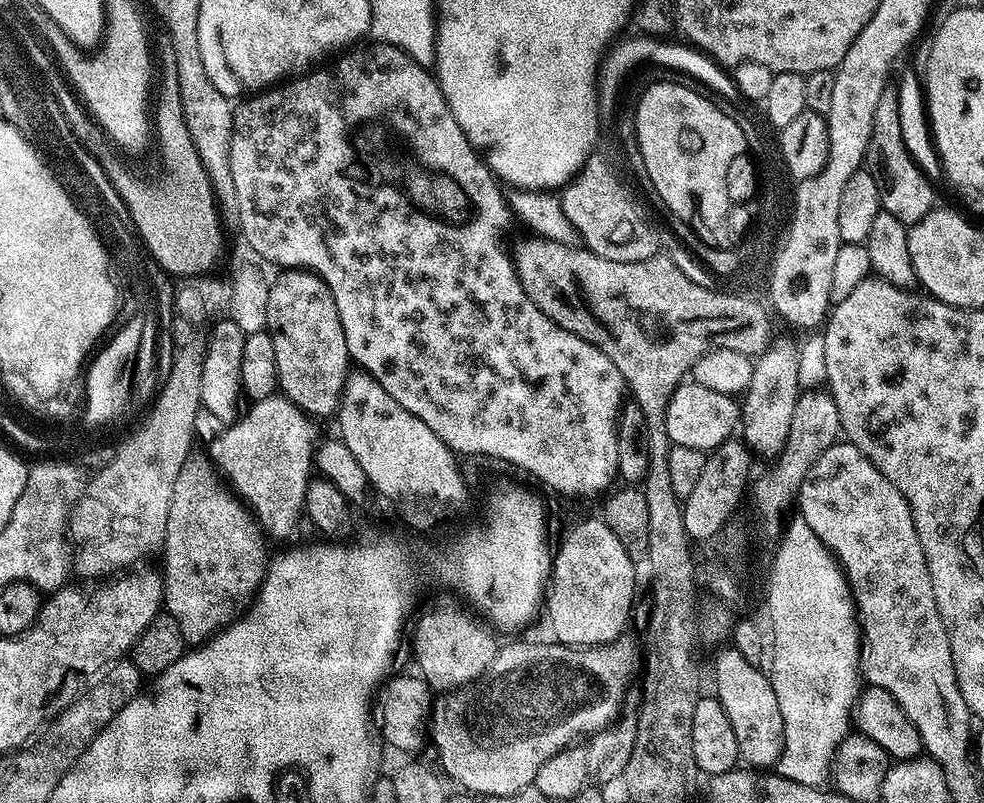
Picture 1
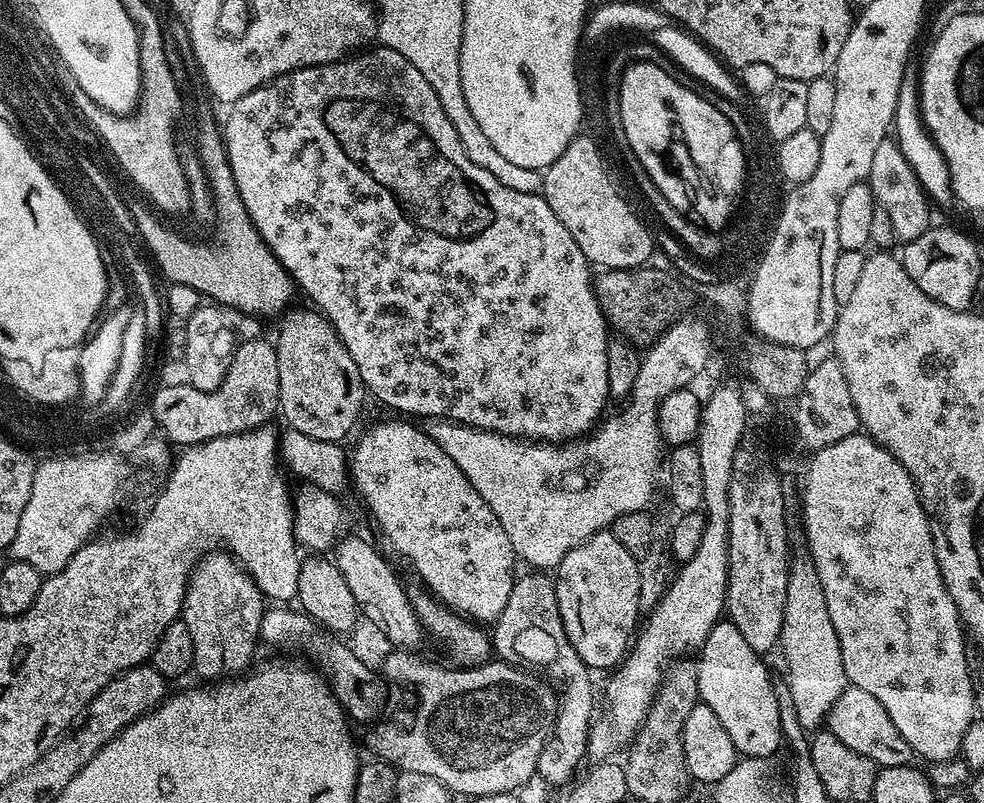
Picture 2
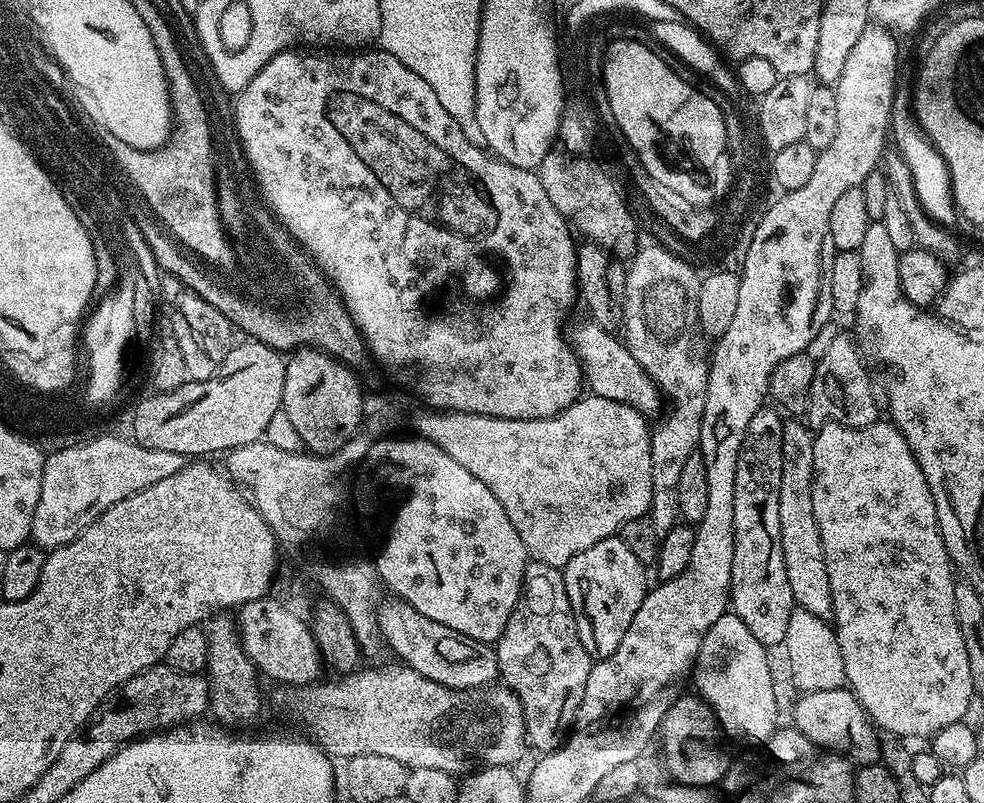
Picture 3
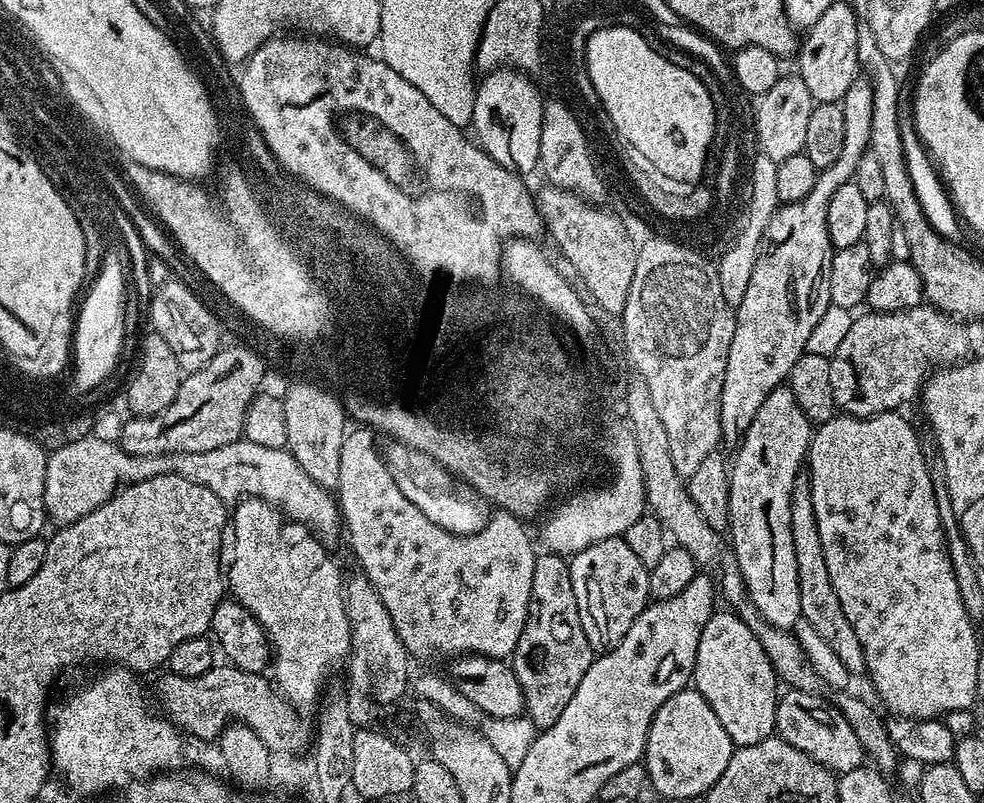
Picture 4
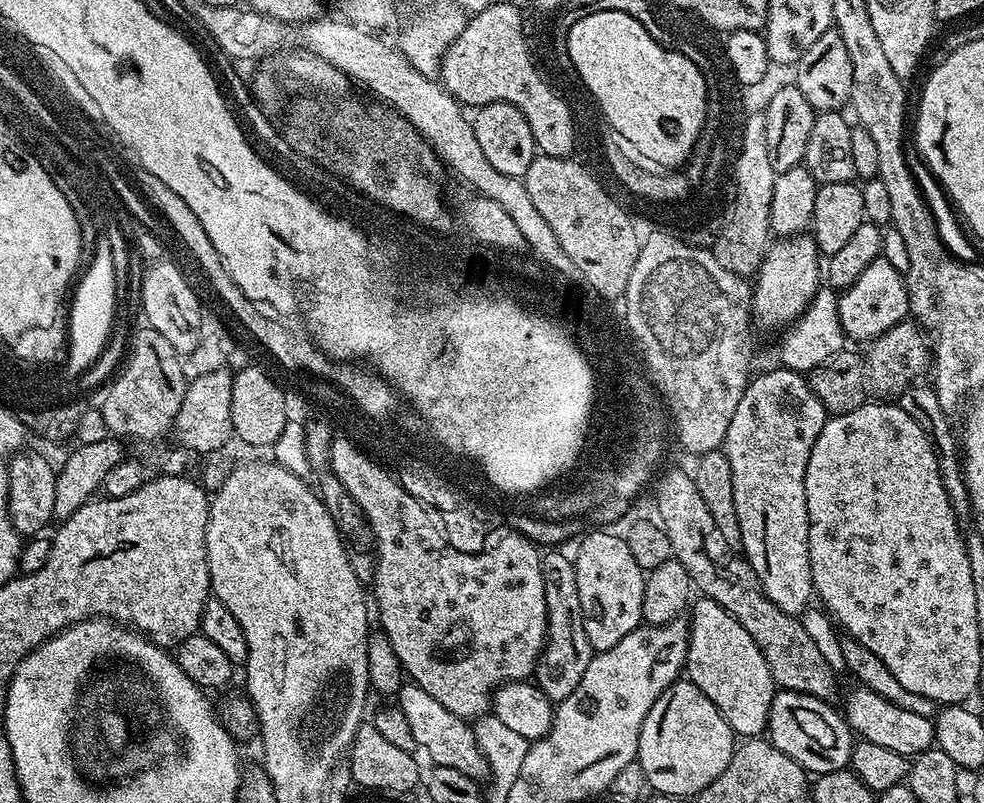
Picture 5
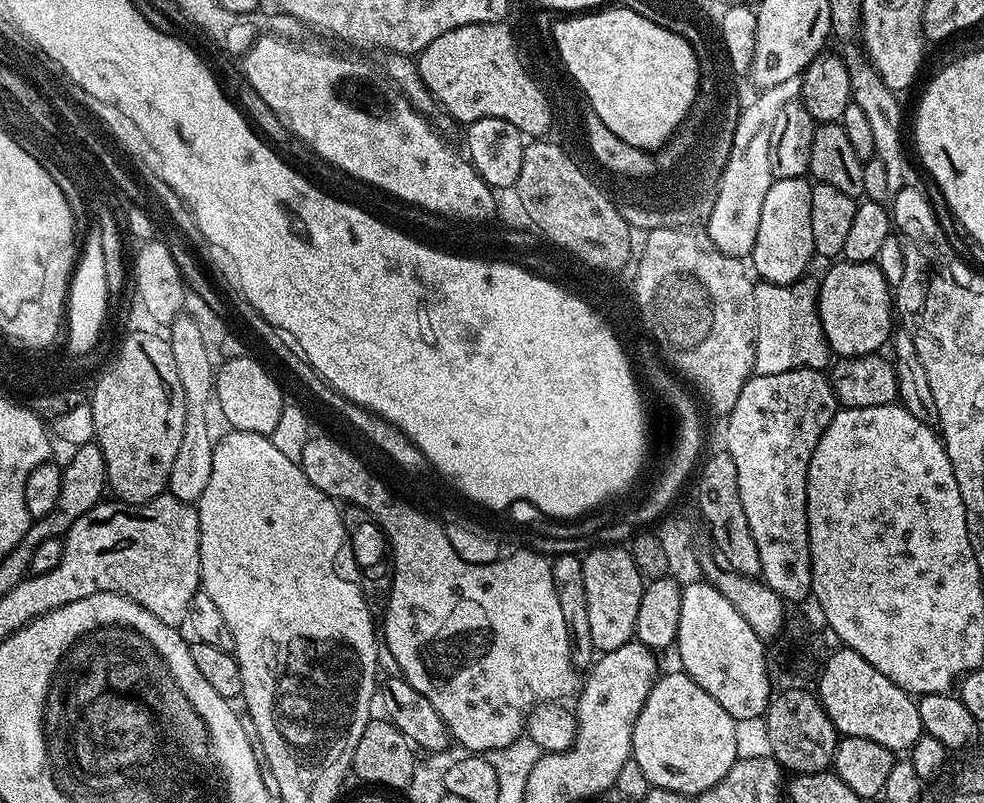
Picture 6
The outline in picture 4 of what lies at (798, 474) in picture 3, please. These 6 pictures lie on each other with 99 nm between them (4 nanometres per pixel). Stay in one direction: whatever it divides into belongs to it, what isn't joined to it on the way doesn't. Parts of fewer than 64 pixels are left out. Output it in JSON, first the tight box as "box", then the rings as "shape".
{"box":[790,475,868,677],"shape":[[[807,475],[797,476],[790,504],[790,532],[794,538],[794,562],[798,562],[798,602],[802,602],[800,615],[820,637],[830,645],[830,650],[846,666],[849,677],[863,677],[868,671],[862,642],[854,634],[854,626],[846,619],[842,611],[842,602],[838,602],[838,593],[834,591],[834,582],[830,582],[830,570],[826,570],[826,554],[822,554],[822,537],[818,534],[818,518],[814,518],[812,501],[812,481]]]}

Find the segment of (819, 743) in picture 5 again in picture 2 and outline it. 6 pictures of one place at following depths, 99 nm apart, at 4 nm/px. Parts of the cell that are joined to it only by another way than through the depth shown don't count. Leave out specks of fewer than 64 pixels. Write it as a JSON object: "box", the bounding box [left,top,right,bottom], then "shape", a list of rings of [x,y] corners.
{"box":[826,687,914,768],"shape":[[[845,687],[838,702],[834,702],[828,712],[826,728],[834,734],[834,738],[838,738],[838,742],[850,746],[850,750],[858,750],[858,754],[866,754],[866,758],[873,760],[880,768],[913,763],[914,753],[906,738],[898,734],[898,726],[890,722],[890,714],[886,714],[882,702],[878,702],[878,698],[874,698],[874,694],[869,694],[866,690]]]}

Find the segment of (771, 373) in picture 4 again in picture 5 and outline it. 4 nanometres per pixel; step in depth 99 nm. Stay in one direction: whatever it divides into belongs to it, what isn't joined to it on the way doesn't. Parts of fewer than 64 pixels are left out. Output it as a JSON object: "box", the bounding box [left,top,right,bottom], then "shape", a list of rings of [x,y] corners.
{"box":[752,234,822,330],"shape":[[[811,234],[777,239],[764,255],[752,288],[752,320],[764,328],[784,330],[796,322],[822,287],[822,257]]]}

